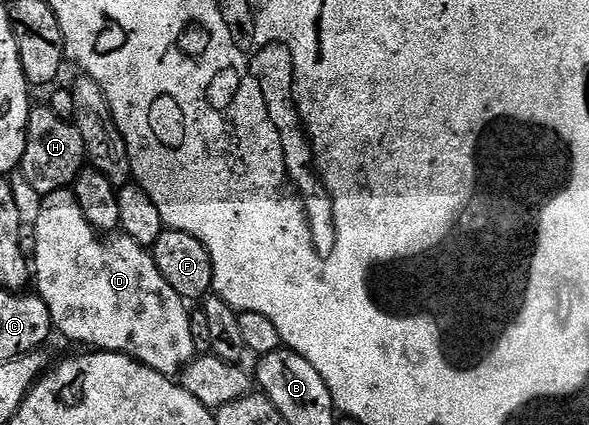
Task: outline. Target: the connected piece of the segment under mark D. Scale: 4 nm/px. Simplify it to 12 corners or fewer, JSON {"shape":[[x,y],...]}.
{"shape":[[71,188],[43,198],[34,289],[57,334],[165,367],[189,306]]}

